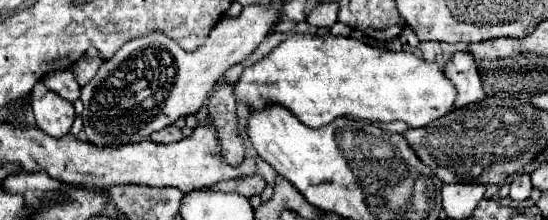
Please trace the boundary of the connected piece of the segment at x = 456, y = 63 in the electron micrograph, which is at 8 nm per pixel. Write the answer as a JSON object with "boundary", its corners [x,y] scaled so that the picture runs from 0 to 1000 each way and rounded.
{"boundary":[[[830,236],[823,273],[812,291],[808,327],[834,400],[834,491],[845,491],[859,464],[874,464],[885,445],[870,291],[856,236]]]}

